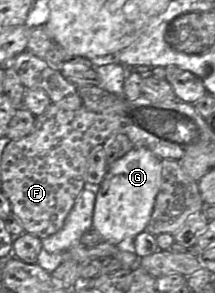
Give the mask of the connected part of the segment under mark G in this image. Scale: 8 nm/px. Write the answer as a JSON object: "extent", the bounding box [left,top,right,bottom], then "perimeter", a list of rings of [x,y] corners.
{"extent":[93,147,161,245],"perimeter":[[[133,147],[107,169],[96,192],[93,211],[93,228],[100,233],[104,241],[116,245],[132,242],[139,233],[146,230],[161,185],[161,160],[146,148]]]}

